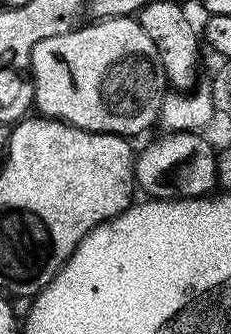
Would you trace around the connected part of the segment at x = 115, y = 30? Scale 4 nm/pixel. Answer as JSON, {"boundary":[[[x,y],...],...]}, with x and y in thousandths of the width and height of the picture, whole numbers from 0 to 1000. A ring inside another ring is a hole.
{"boundary":[[[589,51],[442,54],[294,90],[273,108],[169,120],[134,156],[143,299],[199,353],[242,353],[299,377],[416,401],[610,401],[684,362],[697,314],[723,284],[723,243],[654,111],[636,108]]]}

